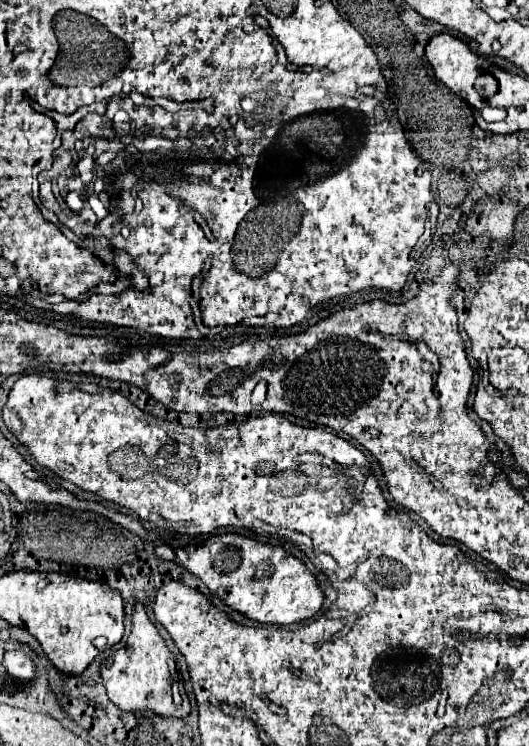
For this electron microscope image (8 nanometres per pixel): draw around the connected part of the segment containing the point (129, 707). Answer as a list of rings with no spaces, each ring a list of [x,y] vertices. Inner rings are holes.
[[[142,603],[134,605],[134,625],[132,625],[132,633],[122,647],[116,649],[110,657],[108,663],[106,661],[100,665],[100,675],[104,681],[104,687],[108,691],[108,697],[114,705],[118,705],[124,711],[154,711],[166,717],[186,717],[190,713],[190,701],[184,689],[184,677],[180,673],[176,673],[178,677],[172,677],[170,671],[170,661],[172,661],[172,653],[166,647],[162,635],[158,633],[156,625],[148,619],[146,609]],[[172,683],[178,683],[180,687],[180,695],[182,695],[182,703],[176,705],[172,699]]]

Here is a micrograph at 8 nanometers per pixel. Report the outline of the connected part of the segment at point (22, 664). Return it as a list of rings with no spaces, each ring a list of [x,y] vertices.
[[[18,649],[18,651],[8,651],[8,653],[4,655],[2,665],[4,665],[6,671],[8,671],[12,677],[16,677],[16,679],[28,681],[28,679],[34,679],[34,677],[38,675],[38,669],[36,669],[34,661],[32,661],[24,651],[20,651],[20,649]]]

